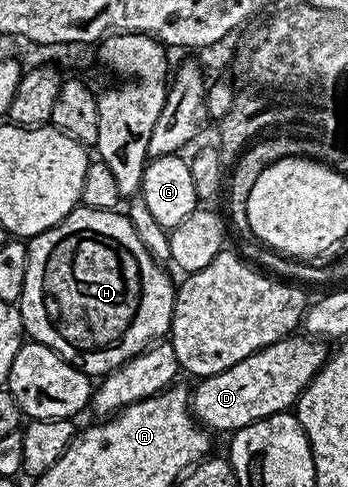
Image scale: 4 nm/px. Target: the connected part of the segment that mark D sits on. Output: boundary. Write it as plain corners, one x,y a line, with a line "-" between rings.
299,337
282,338
253,352
253,356
245,356
245,360
233,364
233,368
202,379
191,394
191,409
196,419
208,431
234,432
262,418
290,411
329,357
329,350
318,337

